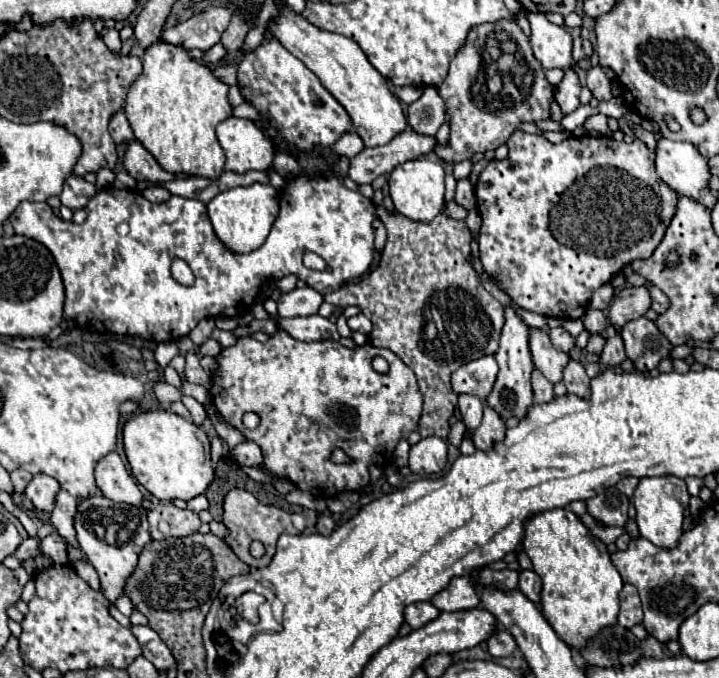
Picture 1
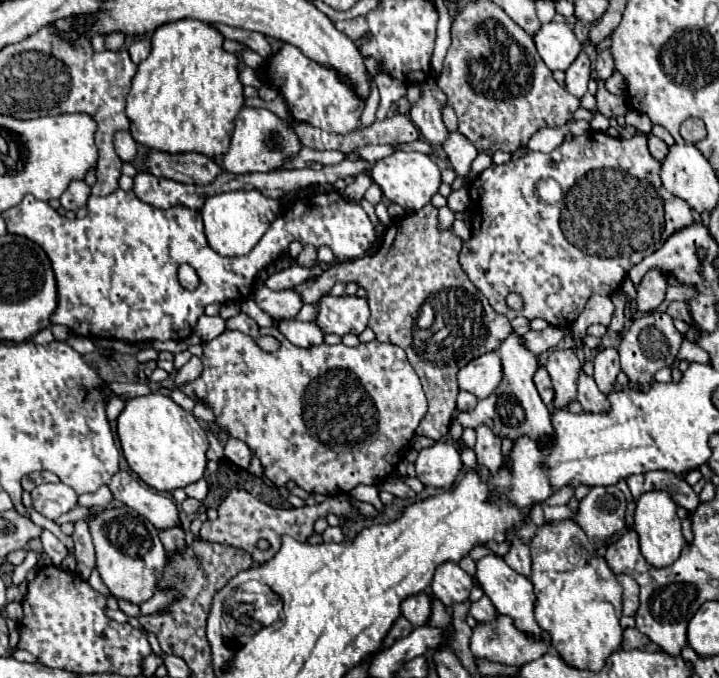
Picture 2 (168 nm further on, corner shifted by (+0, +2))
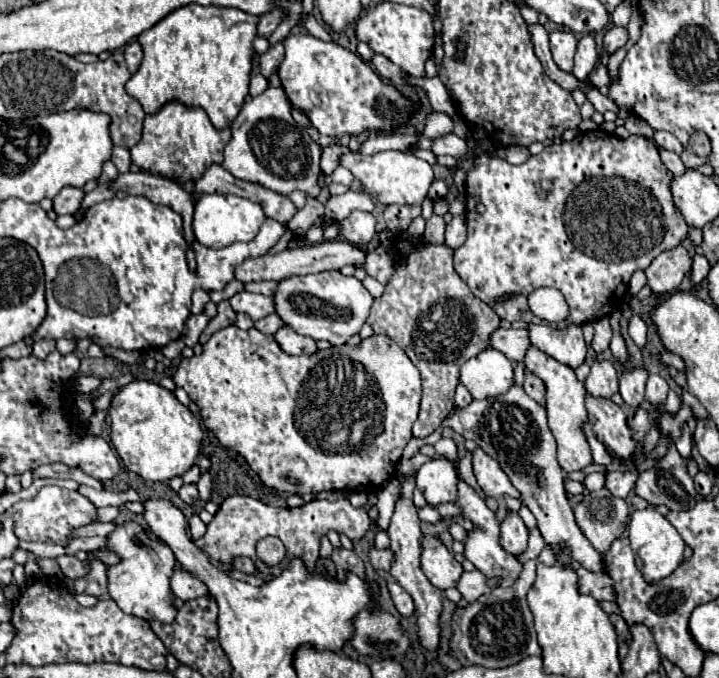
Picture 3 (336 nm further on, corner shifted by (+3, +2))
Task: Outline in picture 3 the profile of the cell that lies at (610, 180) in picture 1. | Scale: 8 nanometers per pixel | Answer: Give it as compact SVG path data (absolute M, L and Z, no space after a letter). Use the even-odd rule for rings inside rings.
M603 130L579 132L573 140L547 146L539 156L531 156L519 166L497 156L481 154L477 166L467 172L467 240L455 250L455 270L479 300L509 322L525 320L545 324L531 314L527 304L527 296L543 286L557 288L569 304L569 316L553 324L557 328L609 316L615 312L617 294L621 304L631 274L639 268L647 268L653 258L679 246L687 238L689 226L673 202L669 190L671 180L673 174L659 160L657 146L651 138L629 136L621 140ZM541 178L551 180L551 192L541 192Z

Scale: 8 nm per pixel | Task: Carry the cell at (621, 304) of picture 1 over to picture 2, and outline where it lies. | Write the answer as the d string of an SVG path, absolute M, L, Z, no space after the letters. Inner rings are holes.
M652 268L640 282L638 286L638 310L646 312L646 310L654 310L664 302L664 294L668 290L668 276L658 270Z

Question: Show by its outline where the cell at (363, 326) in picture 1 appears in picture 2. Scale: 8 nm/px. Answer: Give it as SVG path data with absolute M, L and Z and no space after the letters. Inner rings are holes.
M326 294L316 302L316 324L326 334L360 334L370 320L368 302L362 296Z

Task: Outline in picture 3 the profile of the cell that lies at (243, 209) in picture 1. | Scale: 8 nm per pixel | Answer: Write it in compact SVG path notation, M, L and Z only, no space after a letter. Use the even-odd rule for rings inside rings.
M201 194L199 204L195 204L195 216L193 216L193 232L195 238L209 248L225 248L233 242L251 242L261 224L265 222L265 212L263 208L249 200L249 198L239 198L231 194Z

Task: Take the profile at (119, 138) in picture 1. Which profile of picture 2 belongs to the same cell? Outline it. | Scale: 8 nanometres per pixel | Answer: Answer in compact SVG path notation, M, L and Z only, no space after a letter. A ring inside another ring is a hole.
M118 132L114 138L114 148L122 162L132 162L136 156L136 142L130 132Z

